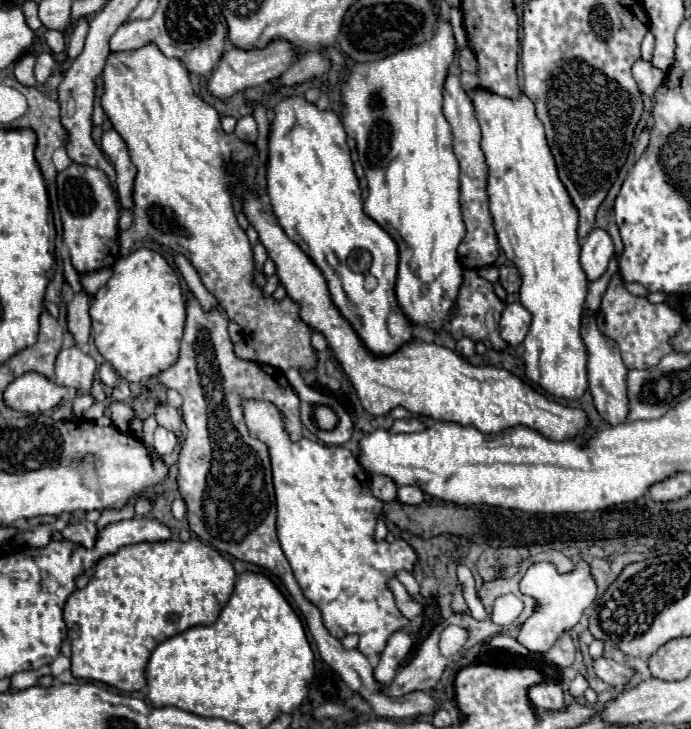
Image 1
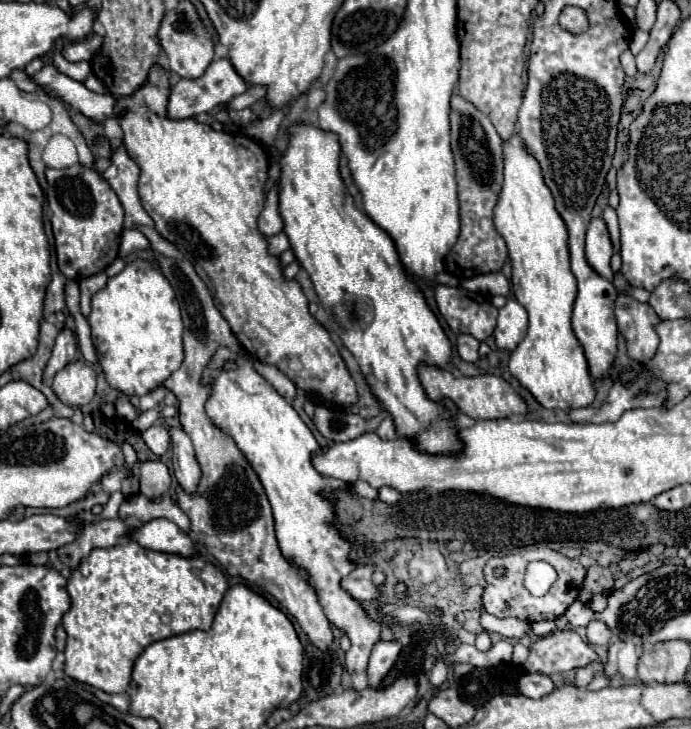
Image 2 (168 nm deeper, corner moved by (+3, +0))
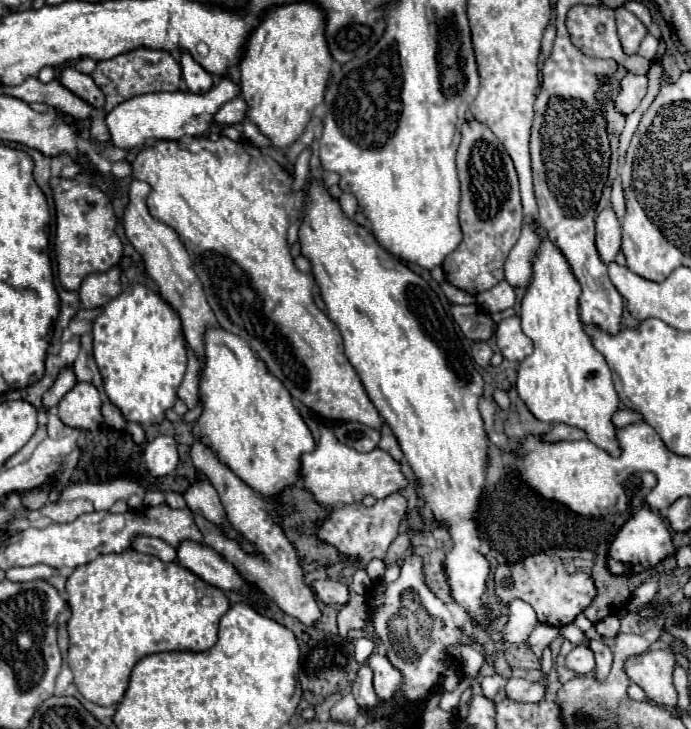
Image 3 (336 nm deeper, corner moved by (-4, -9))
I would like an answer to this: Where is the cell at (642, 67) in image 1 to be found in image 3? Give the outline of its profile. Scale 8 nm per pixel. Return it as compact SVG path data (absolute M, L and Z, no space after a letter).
M576 4L572 6L572 10L568 10L568 18L566 18L566 28L570 34L572 44L584 52L586 56L594 56L594 58L614 58L620 66L624 66L628 72L632 74L646 74L650 62L638 54L630 56L624 54L618 34L616 34L616 24L614 24L614 10L610 10L608 6L600 4L600 6L586 6L586 4Z

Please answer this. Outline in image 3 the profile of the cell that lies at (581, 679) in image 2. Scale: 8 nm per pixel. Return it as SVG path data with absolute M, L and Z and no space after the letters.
M590 640L590 650L596 656L596 670L594 670L594 678L604 682L606 676L610 674L610 660L612 660L612 652L610 648L600 642L600 640Z

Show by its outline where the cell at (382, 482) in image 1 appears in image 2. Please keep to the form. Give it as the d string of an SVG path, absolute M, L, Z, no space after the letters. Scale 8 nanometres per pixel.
M357 481L351 485L351 491L357 493L359 497L365 497L365 499L377 499L377 489L373 489L371 485L365 485L365 481Z

